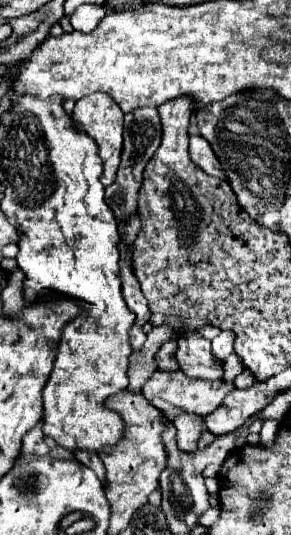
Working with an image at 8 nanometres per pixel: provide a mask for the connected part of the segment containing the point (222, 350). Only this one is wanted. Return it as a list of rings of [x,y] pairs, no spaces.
[[[222,332],[220,336],[216,336],[212,340],[212,352],[214,352],[214,356],[218,360],[226,360],[234,352],[234,346],[232,344],[234,344],[234,334]]]

